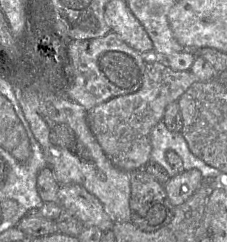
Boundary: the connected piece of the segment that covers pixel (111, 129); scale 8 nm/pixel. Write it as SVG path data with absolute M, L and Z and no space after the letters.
M153 55L146 56L142 85L138 91L112 98L87 111L89 128L113 165L131 172L142 169L150 161L151 130L163 120L166 107L178 101L195 82L197 79L189 70L176 72L165 64L165 60L158 61Z

